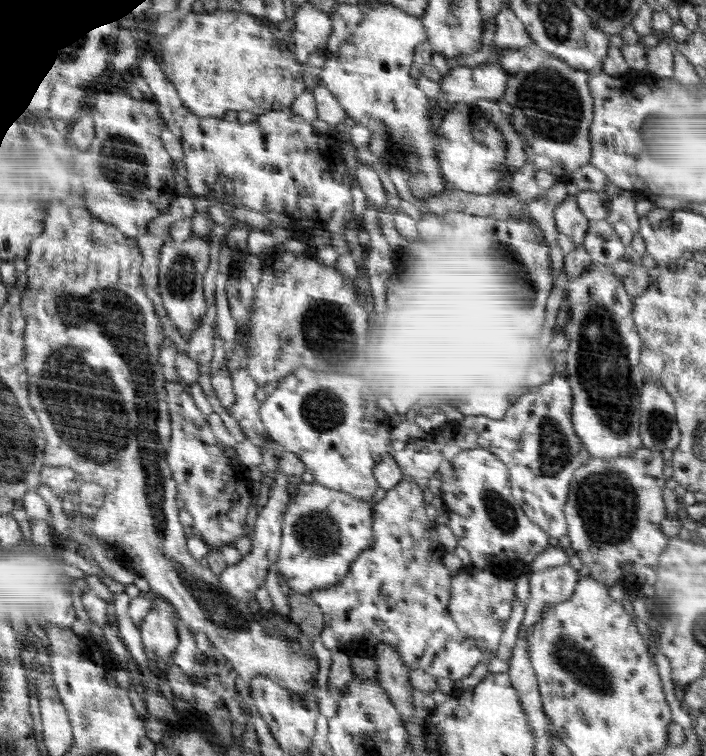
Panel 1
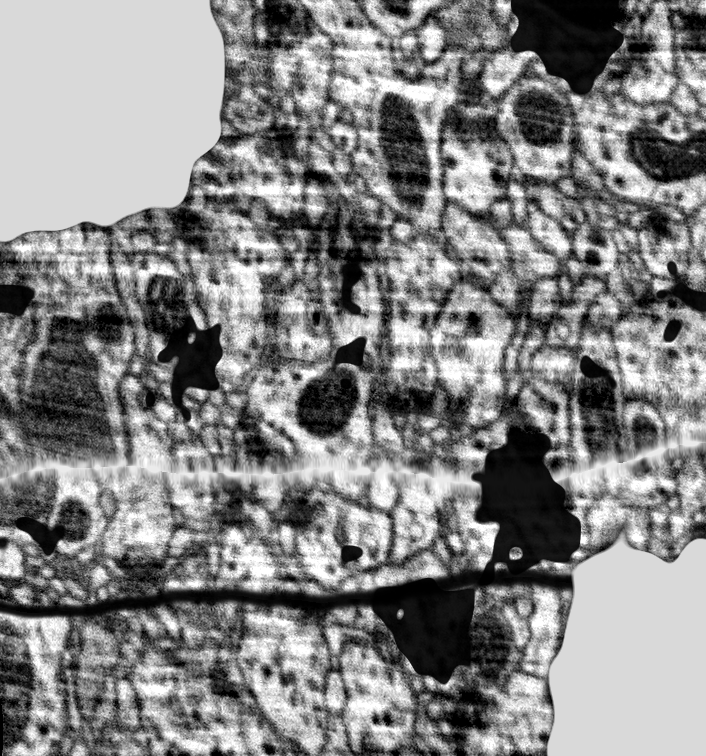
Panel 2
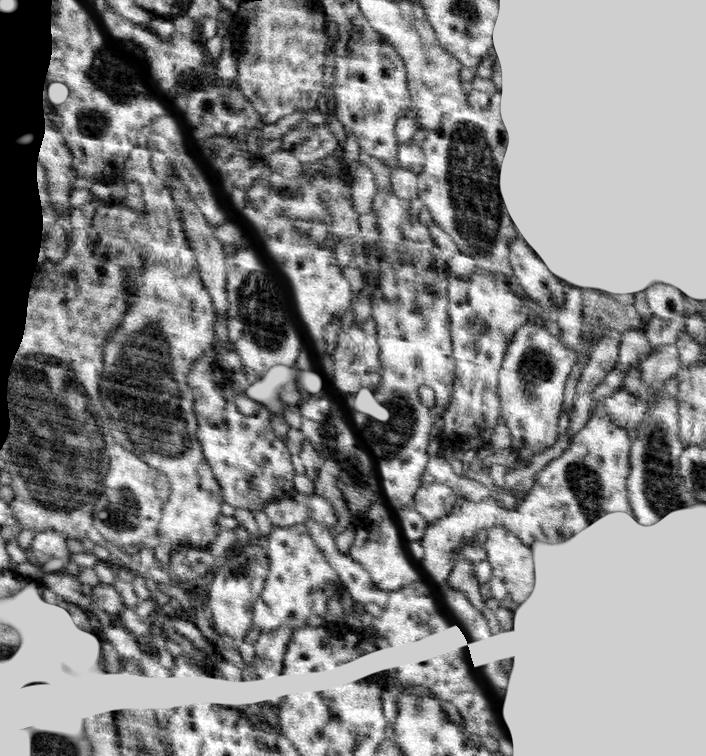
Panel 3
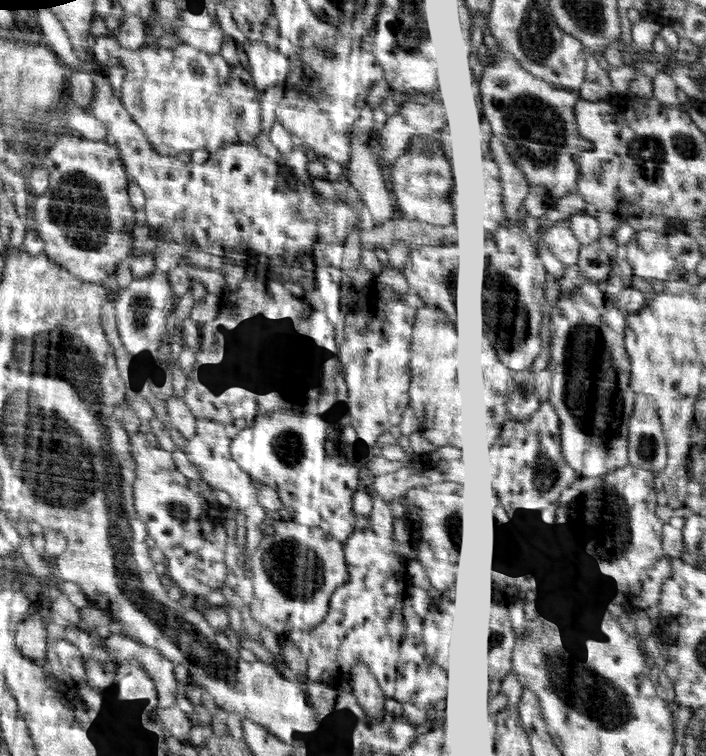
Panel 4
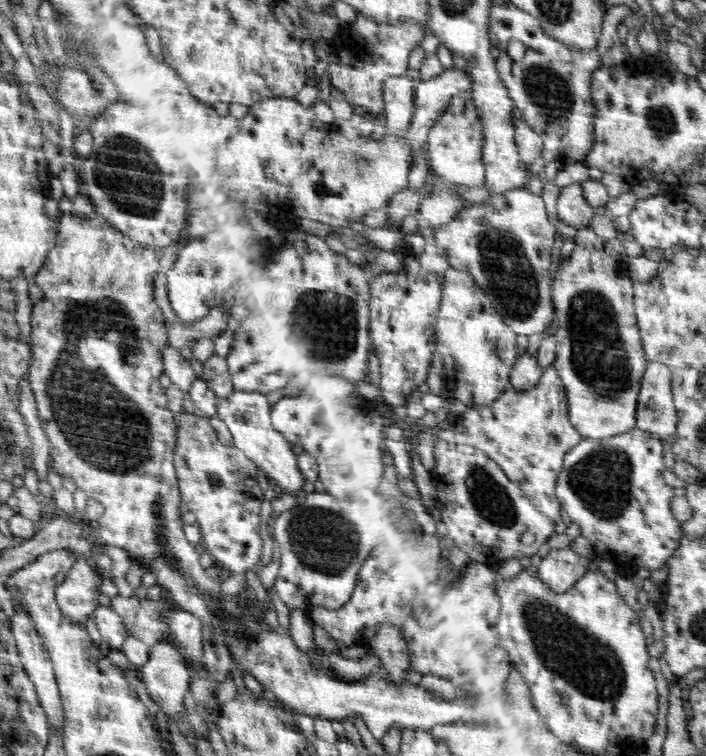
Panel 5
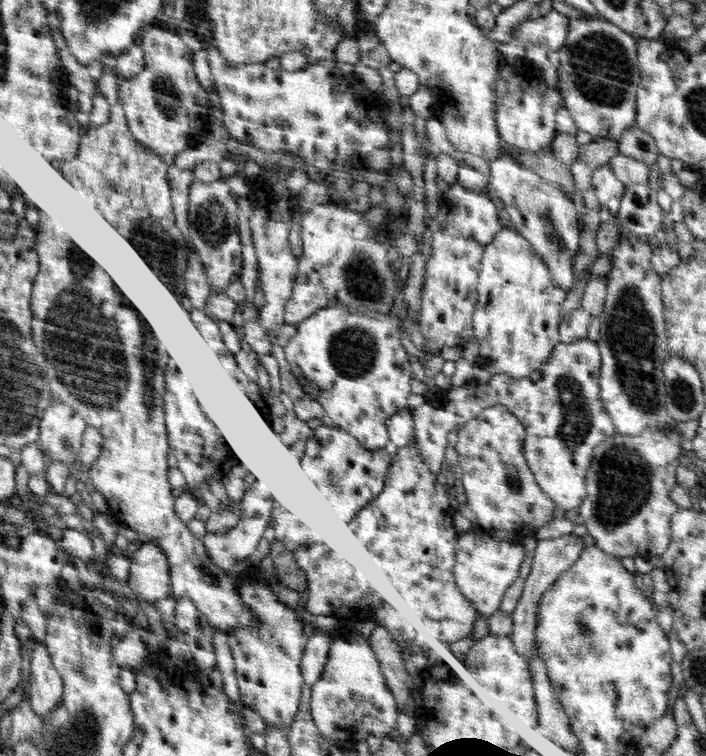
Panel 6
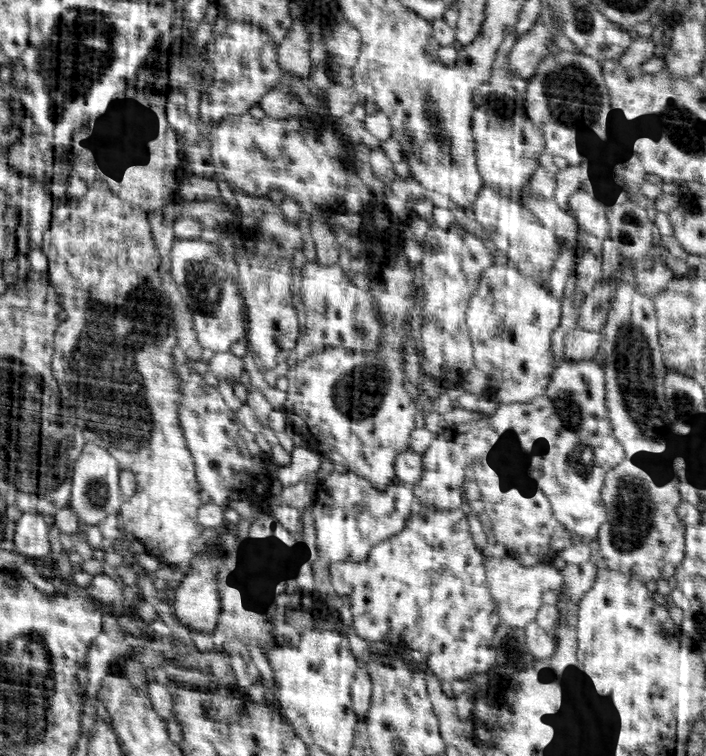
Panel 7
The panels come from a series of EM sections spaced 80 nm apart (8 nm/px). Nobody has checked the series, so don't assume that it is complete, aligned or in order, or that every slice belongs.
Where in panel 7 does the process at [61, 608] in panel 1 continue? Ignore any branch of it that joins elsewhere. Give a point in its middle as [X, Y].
[5, 637]

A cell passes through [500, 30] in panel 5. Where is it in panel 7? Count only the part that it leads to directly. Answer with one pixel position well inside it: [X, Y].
[568, 100]

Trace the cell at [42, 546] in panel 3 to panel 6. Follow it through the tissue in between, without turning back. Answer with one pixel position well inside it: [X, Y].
[0, 480]

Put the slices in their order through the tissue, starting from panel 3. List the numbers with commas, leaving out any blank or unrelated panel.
3, 2, 7, 6, 1, 4, 5

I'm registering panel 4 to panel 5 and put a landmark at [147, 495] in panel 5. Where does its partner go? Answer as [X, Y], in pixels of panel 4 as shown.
[107, 529]

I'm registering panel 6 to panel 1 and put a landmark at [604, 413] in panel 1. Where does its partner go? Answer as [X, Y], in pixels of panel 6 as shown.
[630, 380]

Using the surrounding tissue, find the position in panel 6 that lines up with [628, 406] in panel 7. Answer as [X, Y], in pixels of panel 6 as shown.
[624, 386]

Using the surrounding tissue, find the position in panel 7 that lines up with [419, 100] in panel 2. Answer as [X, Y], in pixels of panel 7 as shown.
[452, 83]

